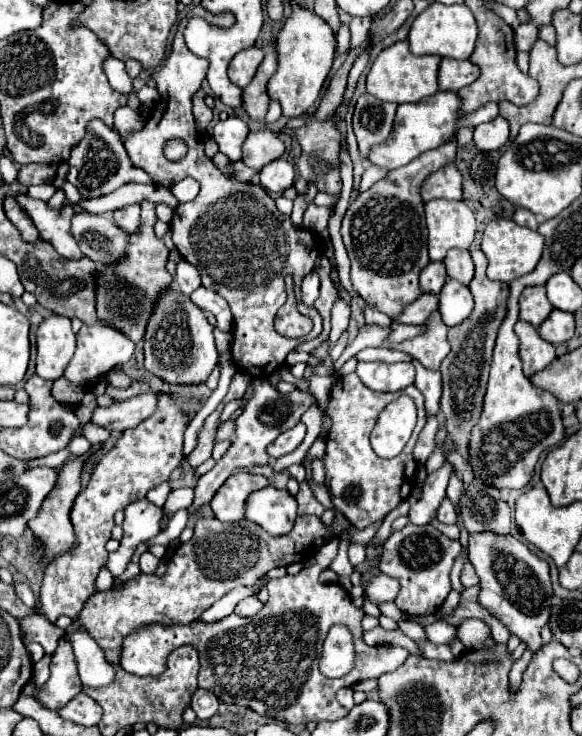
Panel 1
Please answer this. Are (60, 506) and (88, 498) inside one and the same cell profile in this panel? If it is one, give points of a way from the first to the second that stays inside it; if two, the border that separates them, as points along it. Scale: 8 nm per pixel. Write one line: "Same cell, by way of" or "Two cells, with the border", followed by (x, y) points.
Two cells, with the border (52, 560), (57, 555), (68, 551), (73, 546), (73, 543), (75, 543), (75, 532), (70, 514), (71, 507), (73, 507), (73, 503), (82, 489)

